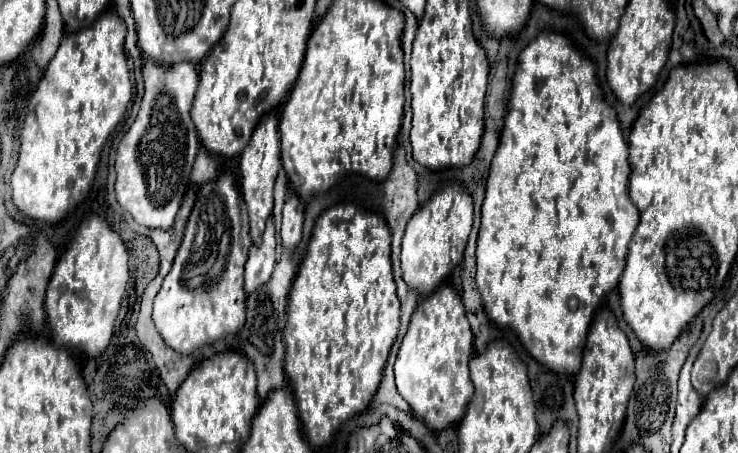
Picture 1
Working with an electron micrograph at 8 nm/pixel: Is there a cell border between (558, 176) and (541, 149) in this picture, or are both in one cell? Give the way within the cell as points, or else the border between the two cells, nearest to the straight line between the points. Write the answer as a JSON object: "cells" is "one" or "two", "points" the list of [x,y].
{"cells":"one","points":[[554,163]]}

